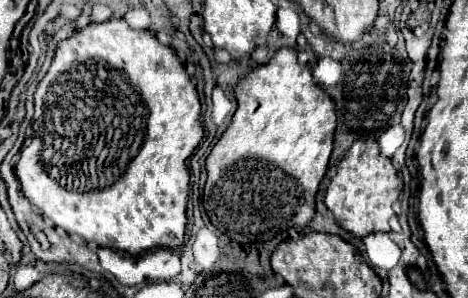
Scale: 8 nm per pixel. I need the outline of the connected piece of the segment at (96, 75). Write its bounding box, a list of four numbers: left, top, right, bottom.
[16,18,204,256]

